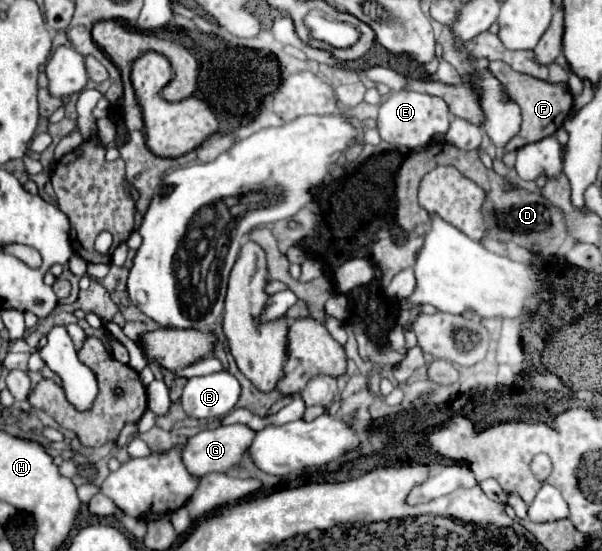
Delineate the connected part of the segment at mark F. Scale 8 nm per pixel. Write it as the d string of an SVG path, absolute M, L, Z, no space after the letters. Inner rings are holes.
M492 62L490 70L498 76L498 80L502 80L502 84L506 84L506 90L510 92L510 96L514 96L514 100L518 100L518 104L522 108L522 128L520 128L518 136L514 136L514 140L510 140L510 144L506 146L506 152L518 150L526 144L532 144L546 136L552 136L564 124L566 116L572 110L572 94L570 94L568 84L564 84L564 82L552 84L552 82L538 80L530 74L512 70L506 62Z

